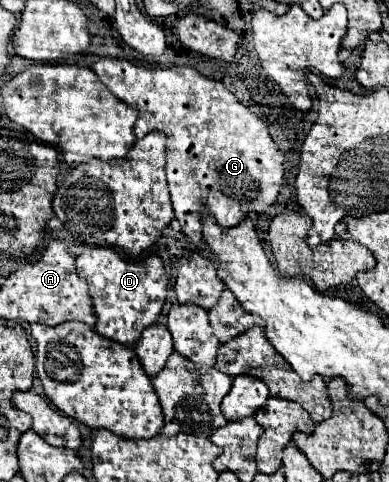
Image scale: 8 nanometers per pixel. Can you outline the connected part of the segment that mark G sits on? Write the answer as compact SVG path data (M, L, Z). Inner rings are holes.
M98 59L92 69L120 101L138 107L138 121L134 125L134 133L138 139L142 139L150 131L162 131L168 137L166 175L172 205L182 233L196 249L206 249L206 243L202 239L204 213L212 215L222 229L230 229L250 213L264 215L266 209L276 201L284 179L284 155L272 141L266 123L250 113L242 103L238 103L236 97L220 81L208 79L190 66L146 69L122 59Z

